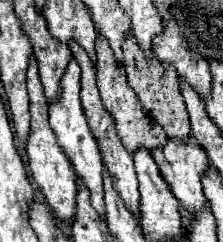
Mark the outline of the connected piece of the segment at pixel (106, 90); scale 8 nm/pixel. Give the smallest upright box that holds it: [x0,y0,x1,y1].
[95,36,167,152]

